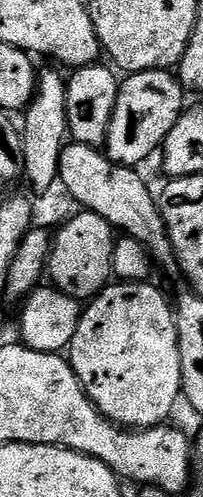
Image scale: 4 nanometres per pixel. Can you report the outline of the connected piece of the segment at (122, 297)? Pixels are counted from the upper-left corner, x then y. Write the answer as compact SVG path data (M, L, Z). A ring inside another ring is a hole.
M113 282L81 310L78 329L66 348L71 363L88 399L104 418L124 429L158 427L182 399L182 357L173 304L152 284Z

